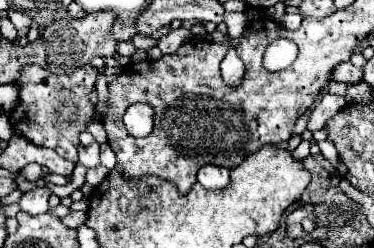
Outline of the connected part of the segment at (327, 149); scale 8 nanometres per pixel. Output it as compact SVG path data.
M326 139L318 142L318 146L323 156L326 157L336 167L338 172L340 172L340 175L344 177L347 172L347 168L346 165L340 160L334 144Z

